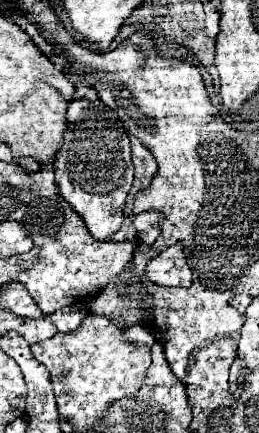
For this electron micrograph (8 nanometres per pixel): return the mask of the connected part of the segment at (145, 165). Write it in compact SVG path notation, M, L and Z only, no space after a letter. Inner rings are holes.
M130 136L130 140L132 140L132 164L136 170L134 184L130 190L134 196L136 192L140 192L140 188L146 188L152 182L158 166L156 166L154 156L148 152L148 148L144 148L144 144L140 144L140 140L136 140L134 136Z

